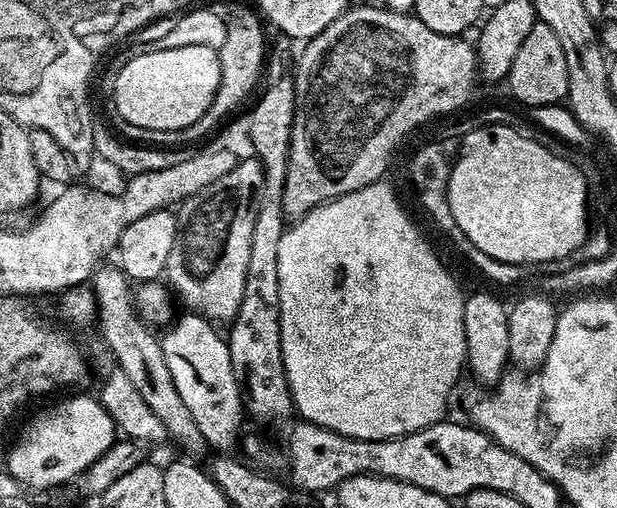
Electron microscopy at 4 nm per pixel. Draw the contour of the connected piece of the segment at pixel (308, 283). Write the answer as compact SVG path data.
M376 182L365 186L361 190L353 190L349 194L345 194L340 200L330 200L327 204L318 204L312 212L307 213L306 216L300 216L294 221L295 224L284 231L281 242L277 246L277 278L281 282L281 298L279 299L279 313L281 314L281 354L285 362L285 374L289 382L289 390L291 391L291 402L296 413L300 412L302 419L309 424L316 424L322 428L333 430L342 436L349 438L361 438L362 440L392 440L398 436L404 436L410 432L416 432L422 428L428 428L434 424L439 423L448 415L447 413L447 399L451 396L451 391L455 388L455 383L459 380L459 375L465 372L465 365L467 362L467 343L465 342L465 322L463 321L463 302L465 299L465 292L459 289L459 284L453 277L447 273L445 265L439 261L439 256L430 248L429 245L423 241L421 233L415 229L415 224L409 217L403 213L403 208L399 205L399 200L395 197L393 189L387 185L387 182Z

